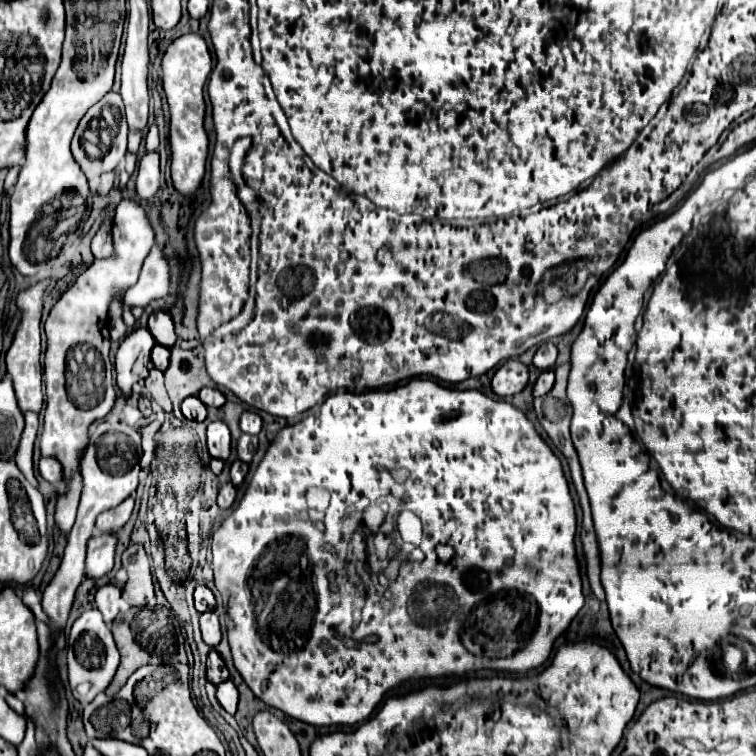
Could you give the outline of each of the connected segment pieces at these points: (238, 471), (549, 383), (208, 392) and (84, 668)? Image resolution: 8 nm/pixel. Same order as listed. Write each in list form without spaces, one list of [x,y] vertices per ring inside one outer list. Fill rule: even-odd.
[[[236,460],[232,464],[232,468],[230,468],[230,480],[232,480],[232,484],[234,486],[242,484],[242,480],[246,478],[246,474],[248,474],[248,464],[242,462],[242,460]]]
[[[544,370],[544,372],[538,376],[536,384],[534,384],[532,396],[534,396],[534,398],[544,396],[544,394],[548,394],[548,392],[552,390],[552,386],[554,386],[554,370]]]
[[[202,388],[200,394],[198,394],[198,398],[200,398],[206,406],[216,406],[216,408],[220,408],[220,406],[226,402],[224,394],[222,394],[220,390],[216,390],[216,388]]]
[[[96,606],[84,610],[80,618],[72,624],[70,638],[68,638],[68,678],[70,678],[70,688],[74,698],[86,704],[98,692],[104,692],[110,680],[114,678],[118,664],[120,664],[120,654],[110,628],[102,620],[100,610]]]

